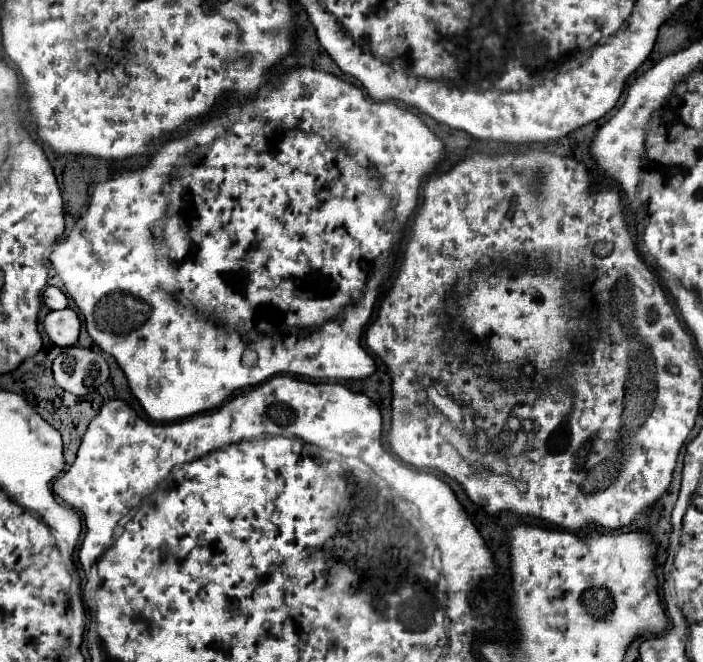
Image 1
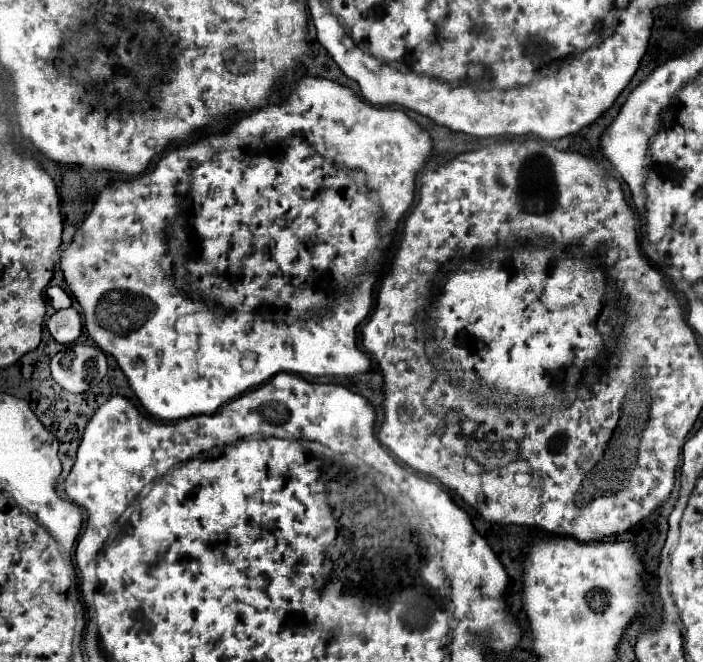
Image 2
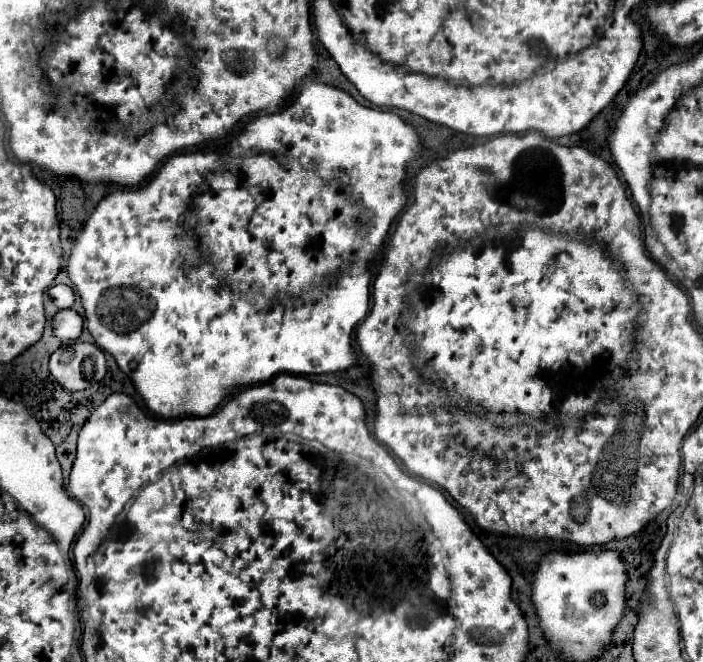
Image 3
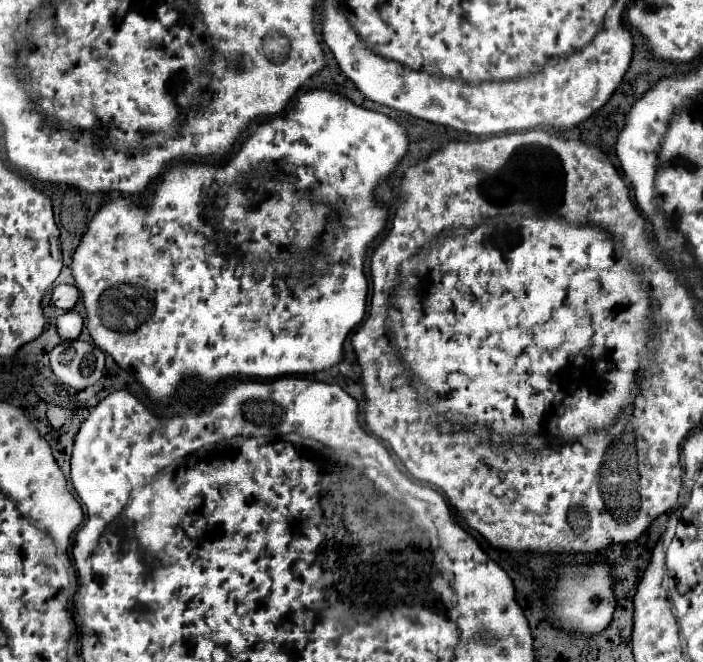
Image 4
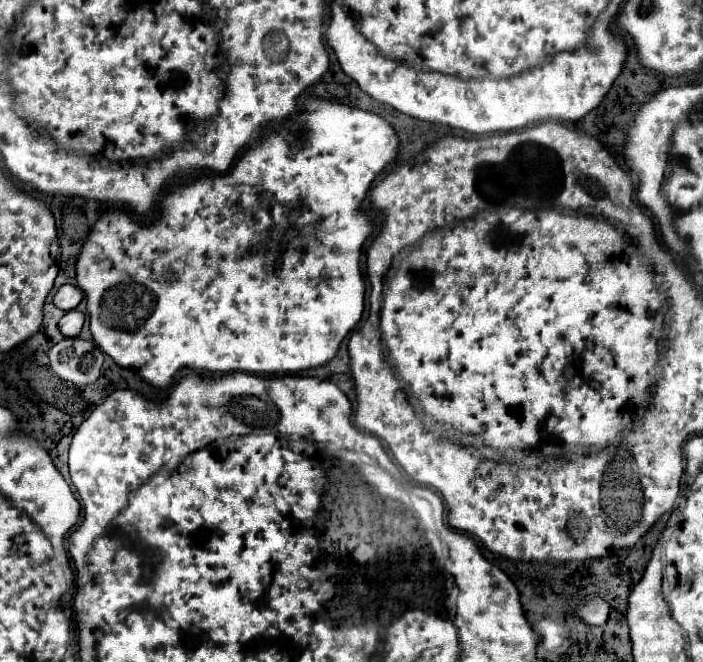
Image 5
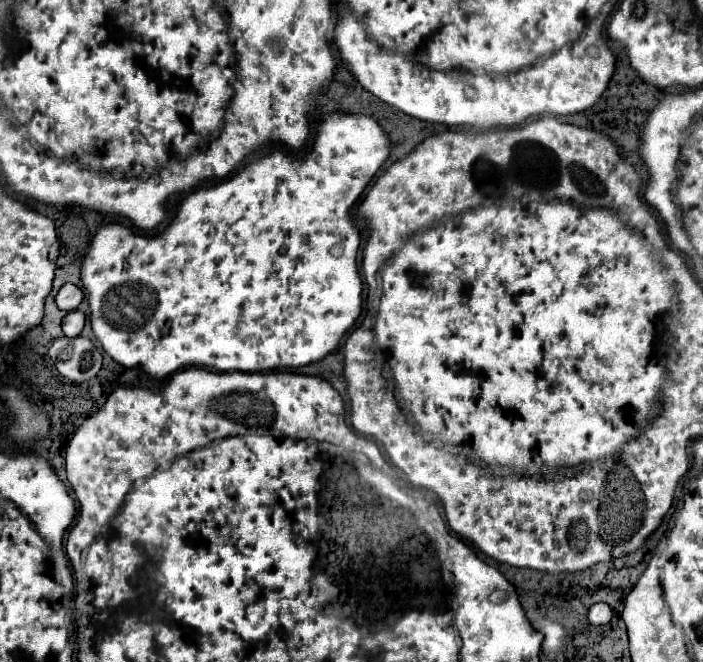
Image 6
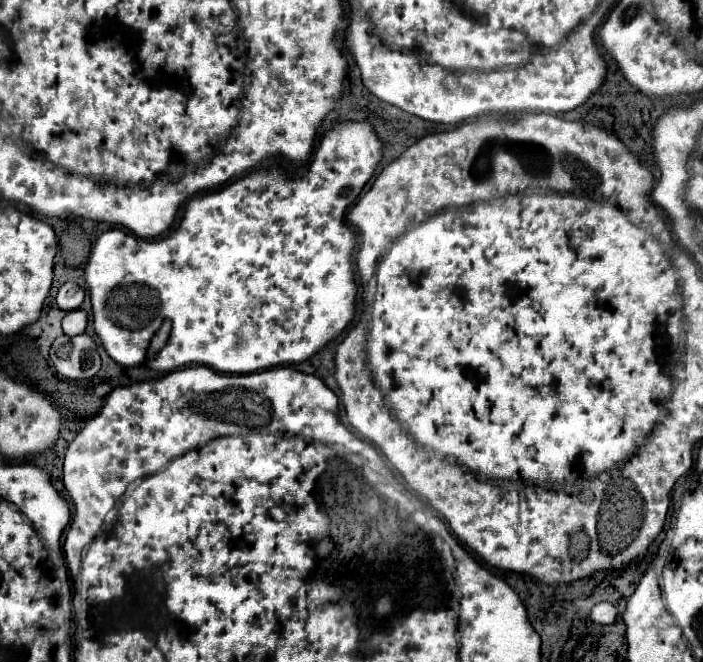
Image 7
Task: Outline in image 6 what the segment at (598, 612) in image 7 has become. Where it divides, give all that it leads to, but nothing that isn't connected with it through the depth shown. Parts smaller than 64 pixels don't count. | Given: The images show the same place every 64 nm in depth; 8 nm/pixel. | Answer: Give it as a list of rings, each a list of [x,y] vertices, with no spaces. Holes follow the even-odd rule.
[[[594,604],[588,608],[590,624],[608,624],[612,618],[612,610],[608,604]]]

